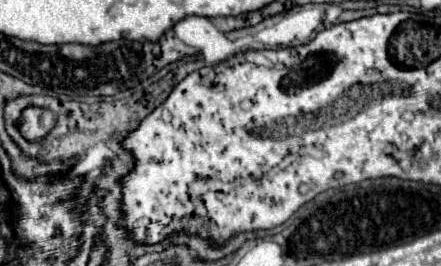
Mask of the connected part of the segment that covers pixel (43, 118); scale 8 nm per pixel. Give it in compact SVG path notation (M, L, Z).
M28 107L22 113L20 131L28 141L38 141L52 129L52 125L54 125L54 115L48 109Z

